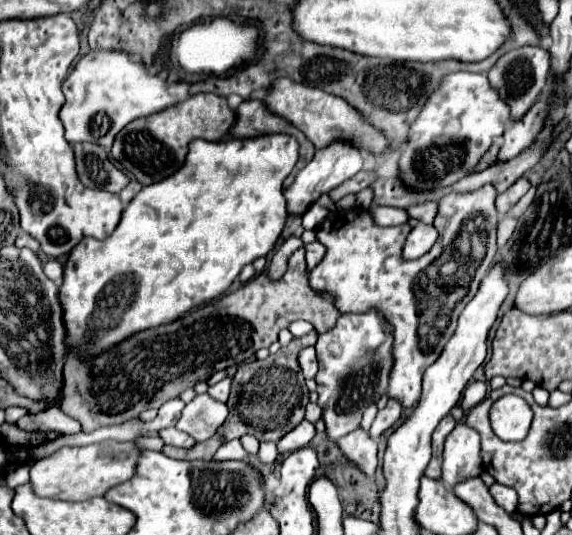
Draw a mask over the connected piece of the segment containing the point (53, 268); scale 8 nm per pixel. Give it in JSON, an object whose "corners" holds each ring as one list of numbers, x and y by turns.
{"corners":[[48,260,48,262,44,264,44,274,46,274,50,280,54,280,56,284,60,284,60,280,62,280,62,264,60,264,58,260]]}

